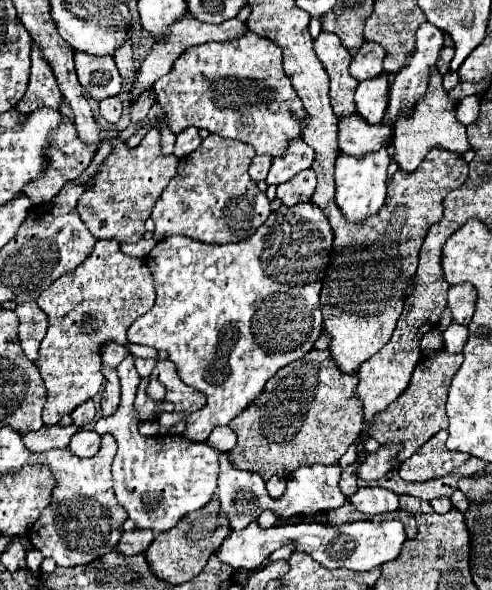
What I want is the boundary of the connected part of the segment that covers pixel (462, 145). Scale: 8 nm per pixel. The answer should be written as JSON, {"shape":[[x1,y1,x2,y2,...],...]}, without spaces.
{"shape":[[432,68,432,76,428,80,428,92,420,104,416,104,414,112,410,116,402,116,394,124,394,160,398,162,400,170,412,172,420,166,420,162,426,158,426,152,432,148,442,148,454,154,464,154,470,150,470,142,466,136,466,126,456,120,456,102,450,100,448,90,442,86,442,74]]}

